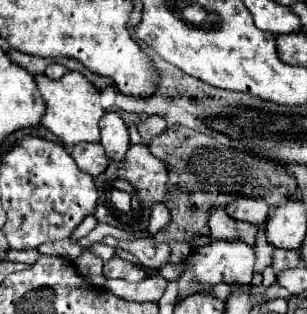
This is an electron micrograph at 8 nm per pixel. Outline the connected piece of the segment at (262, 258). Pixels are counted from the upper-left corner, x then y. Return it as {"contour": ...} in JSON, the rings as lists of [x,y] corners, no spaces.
{"contour":[[[267,222],[259,224],[259,230],[257,230],[257,244],[255,244],[257,264],[255,264],[255,272],[263,272],[263,268],[271,264],[271,258],[273,258],[273,252],[275,252],[275,246],[267,240],[265,226],[267,226]]]}

